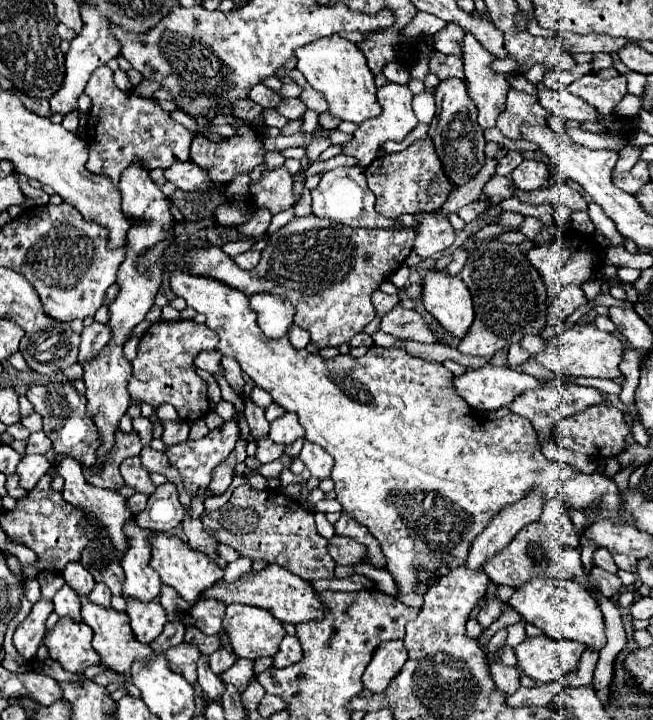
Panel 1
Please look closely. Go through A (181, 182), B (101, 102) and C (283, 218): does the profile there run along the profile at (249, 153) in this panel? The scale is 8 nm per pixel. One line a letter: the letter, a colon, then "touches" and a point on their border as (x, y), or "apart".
A: touches (203, 169)
B: touches (189, 147)
C: apart

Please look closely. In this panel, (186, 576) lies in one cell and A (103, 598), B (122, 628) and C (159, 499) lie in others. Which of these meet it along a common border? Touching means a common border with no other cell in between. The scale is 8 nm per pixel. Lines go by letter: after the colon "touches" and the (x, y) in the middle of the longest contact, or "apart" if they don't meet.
A: apart
B: apart
C: touches (163, 532)

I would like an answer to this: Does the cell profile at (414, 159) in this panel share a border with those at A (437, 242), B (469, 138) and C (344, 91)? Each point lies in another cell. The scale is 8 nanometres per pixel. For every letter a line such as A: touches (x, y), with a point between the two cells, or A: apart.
A: touches (425, 212)
B: touches (441, 162)
C: apart

